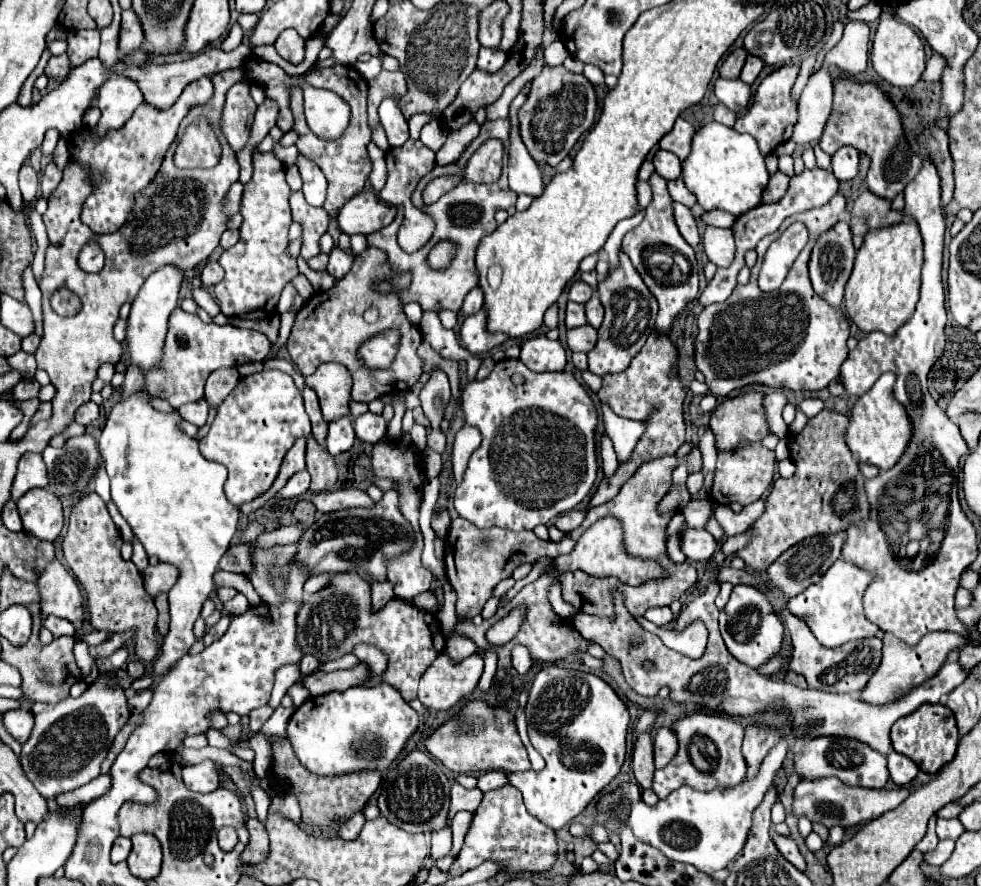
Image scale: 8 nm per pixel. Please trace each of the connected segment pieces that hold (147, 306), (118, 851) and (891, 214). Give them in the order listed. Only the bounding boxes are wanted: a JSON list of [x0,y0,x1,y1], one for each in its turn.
[[125,264,185,372],[111,836,131,864],[851,188,901,248]]

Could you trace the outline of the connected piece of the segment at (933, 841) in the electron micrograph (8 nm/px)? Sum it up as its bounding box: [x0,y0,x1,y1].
[915,816,939,852]

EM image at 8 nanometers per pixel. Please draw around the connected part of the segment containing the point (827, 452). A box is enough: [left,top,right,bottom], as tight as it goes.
[737,410,867,572]

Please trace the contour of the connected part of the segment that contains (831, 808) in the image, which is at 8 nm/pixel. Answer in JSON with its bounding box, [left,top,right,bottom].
[793,776,911,828]

